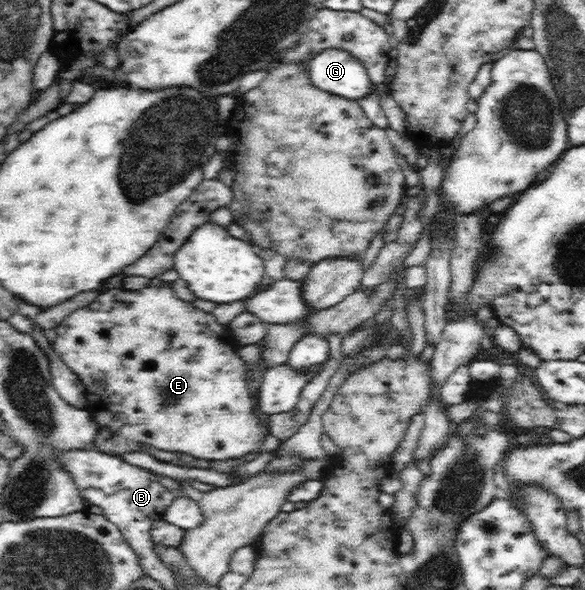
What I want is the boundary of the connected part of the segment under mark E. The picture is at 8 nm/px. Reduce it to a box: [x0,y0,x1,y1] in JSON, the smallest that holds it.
[53,278,269,461]

